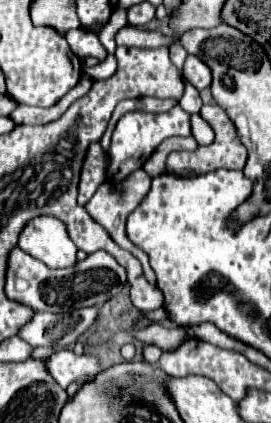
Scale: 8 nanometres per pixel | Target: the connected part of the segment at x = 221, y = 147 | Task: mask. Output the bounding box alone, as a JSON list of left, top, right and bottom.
[167,104,247,176]

